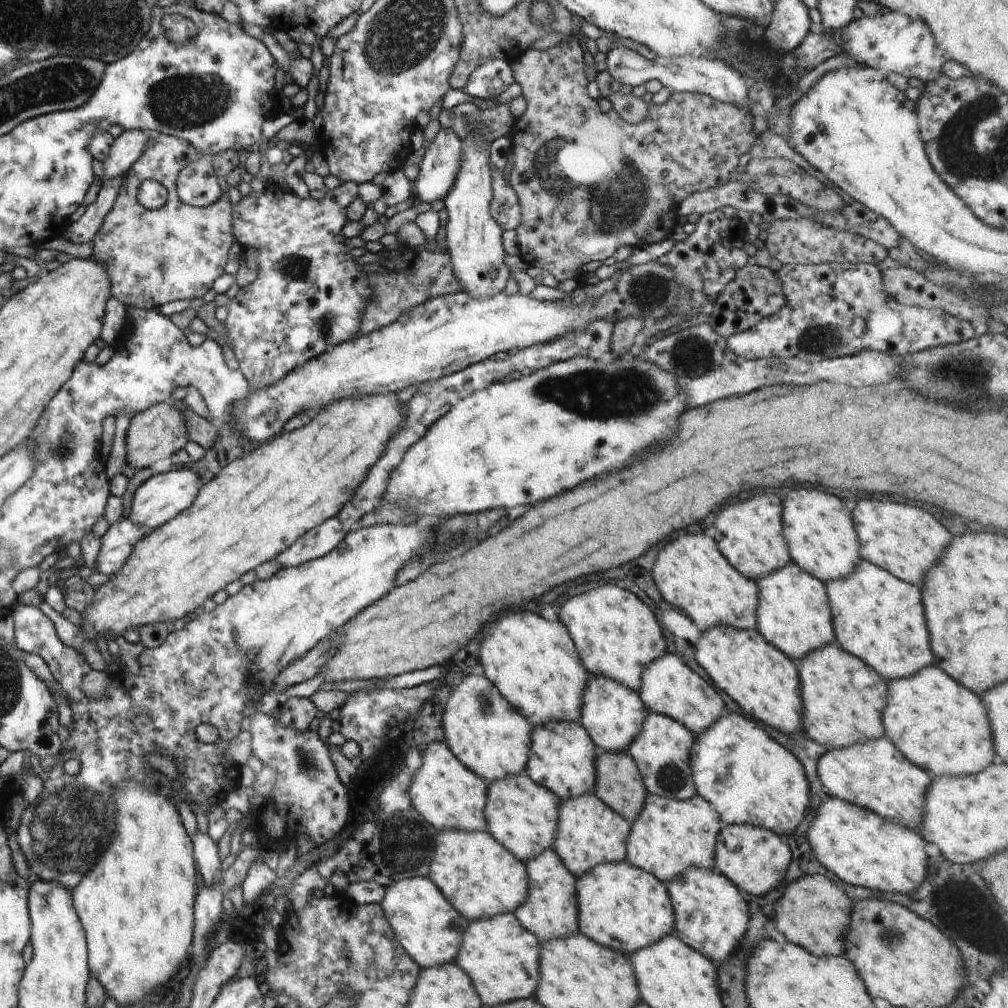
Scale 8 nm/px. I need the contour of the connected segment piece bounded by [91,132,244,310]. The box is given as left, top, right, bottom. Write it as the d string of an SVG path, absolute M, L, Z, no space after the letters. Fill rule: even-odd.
M153 132L153 141L149 149L137 160L124 176L125 183L118 191L115 204L111 211L104 217L104 222L93 238L94 247L91 254L94 260L105 266L112 282L112 296L125 307L135 309L159 310L163 304L174 300L194 300L202 298L210 288L222 286L225 281L224 267L228 260L228 250L237 238L232 232L233 204L228 198L229 184L226 176L236 166L243 163L243 154L229 150L216 153L211 158L215 176L218 177L222 191L221 197L210 206L195 207L180 202L177 196L177 178L180 171L190 163L193 156L187 140L176 138L172 135ZM156 181L166 187L166 202L157 209L147 209L138 202L138 189L142 182Z

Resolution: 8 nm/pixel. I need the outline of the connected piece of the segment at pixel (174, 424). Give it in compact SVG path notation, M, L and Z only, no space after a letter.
M169 401L149 406L141 413L136 413L129 419L126 431L126 461L136 471L148 469L157 460L170 458L177 450L184 448L189 441L185 424L187 415L182 413L177 402Z

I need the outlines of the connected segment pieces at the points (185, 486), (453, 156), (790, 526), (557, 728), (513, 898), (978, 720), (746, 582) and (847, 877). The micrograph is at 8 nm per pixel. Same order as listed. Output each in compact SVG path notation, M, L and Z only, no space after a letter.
M190 469L170 470L154 475L135 490L128 518L144 530L153 531L178 516L183 510L194 506L202 492L198 475Z
M440 129L425 150L414 181L414 194L421 203L444 200L453 189L463 164L463 142L450 129Z
M814 488L792 490L784 500L783 535L792 562L823 583L849 577L862 560L851 511L836 496Z
M550 721L543 725L533 726L531 732L531 747L527 762L526 774L540 786L545 786L553 792L560 801L570 798L578 798L586 793L594 793L596 780L596 765L599 749L588 736L586 729L580 722Z
M437 831L428 878L469 921L513 913L529 895L525 864L489 832Z
M936 666L924 667L914 676L887 681L887 703L883 710L885 736L910 761L930 776L973 775L997 761L987 706L974 691L956 682Z
M684 534L668 542L656 558L652 578L664 600L686 612L702 634L720 625L740 630L757 628L757 582L740 574L724 558L715 539L706 534Z
M829 796L818 806L814 820L808 820L806 826L810 828L808 840L816 858L844 882L878 892L900 892L900 894L909 895L918 892L920 884L926 878L928 855L925 846L927 842L920 832L881 817L867 808Z

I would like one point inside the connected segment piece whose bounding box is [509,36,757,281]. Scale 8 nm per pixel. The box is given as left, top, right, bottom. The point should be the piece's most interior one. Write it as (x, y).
(564, 146)

